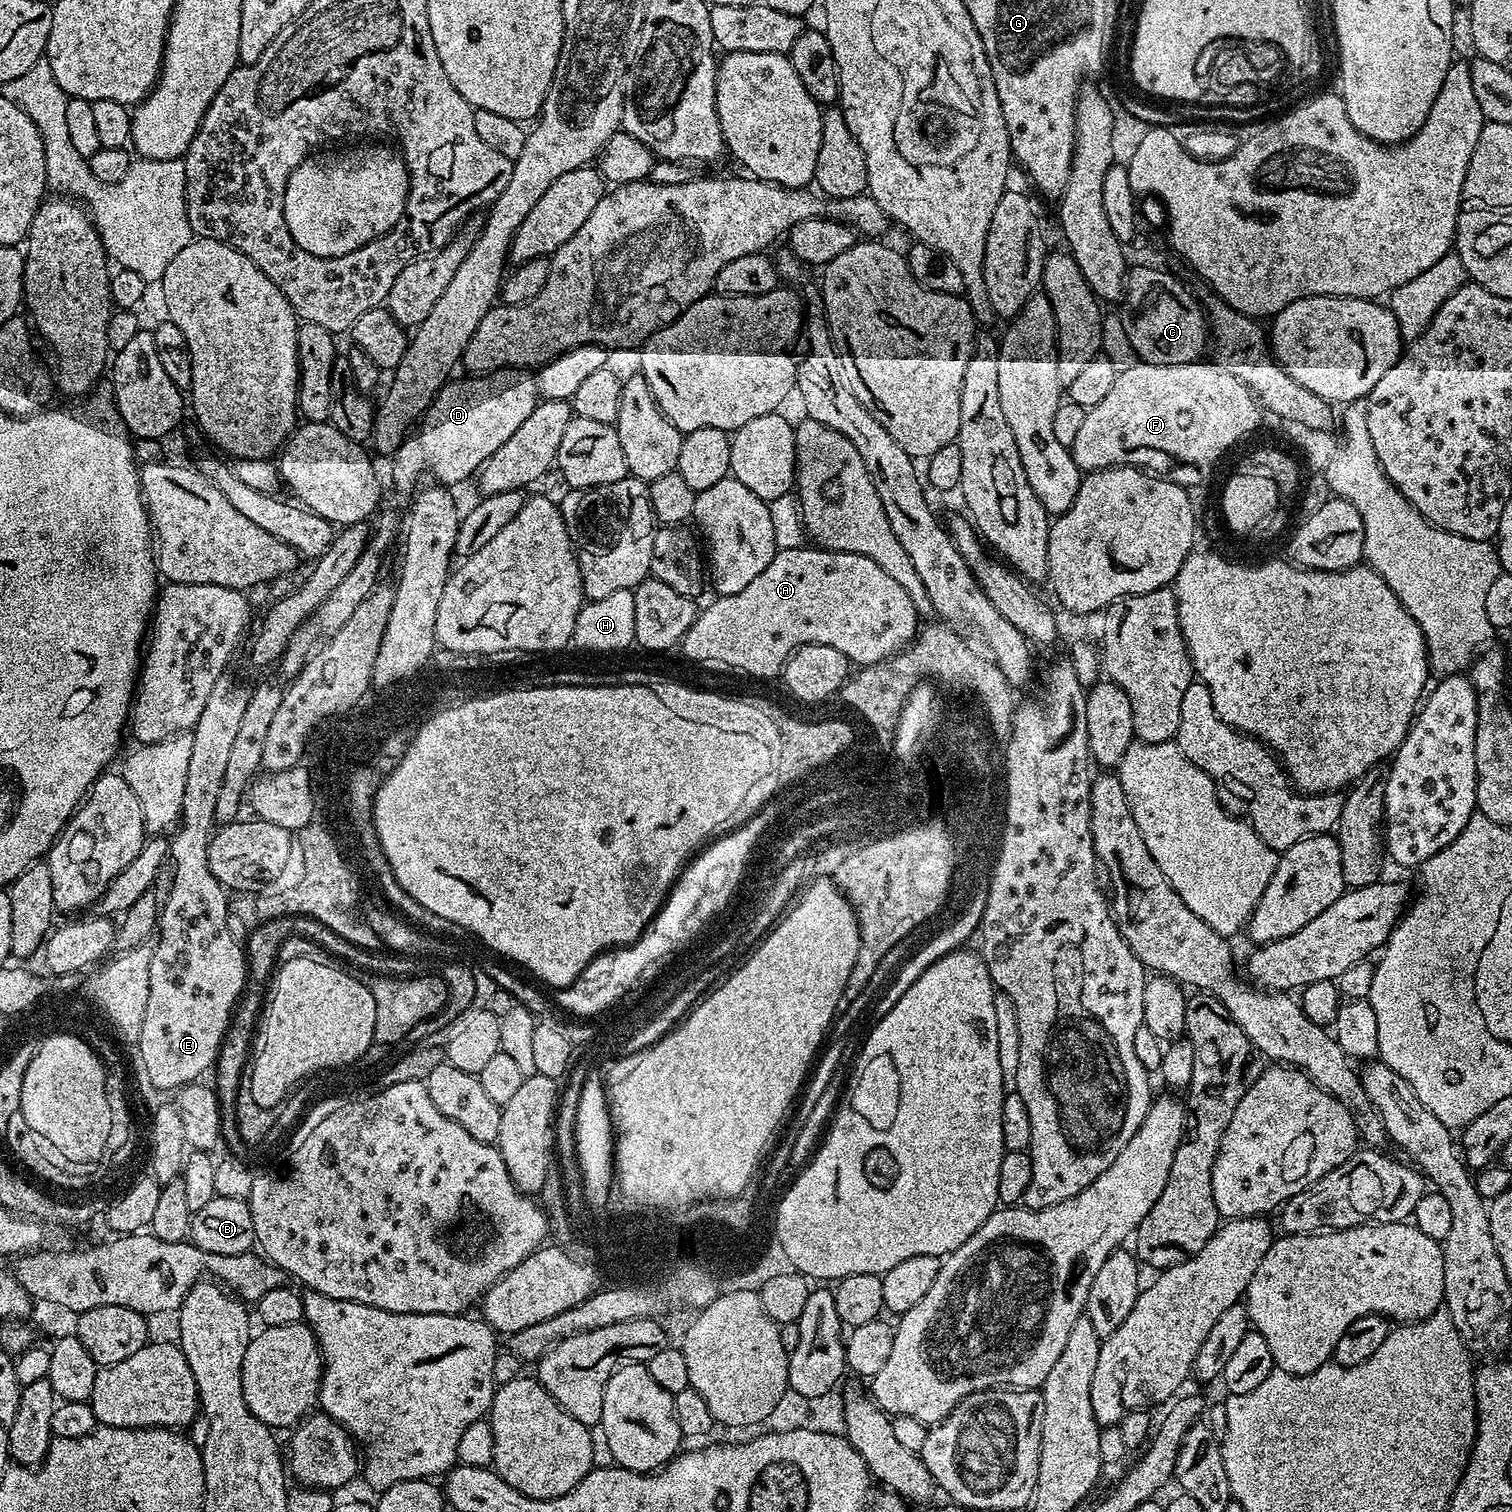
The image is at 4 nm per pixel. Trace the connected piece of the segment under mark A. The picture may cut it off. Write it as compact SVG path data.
M801 546L799 548L777 551L776 556L766 566L766 570L754 578L748 586L743 587L736 594L730 594L729 596L717 595L713 604L708 604L705 608L703 605L697 611L696 620L690 626L690 630L686 630L684 635L682 649L684 648L685 658L693 660L696 664L725 664L726 667L733 668L736 672L745 672L748 676L757 676L760 680L768 680L771 676L779 677L789 656L804 644L834 646L834 650L839 650L842 654L846 654L846 658L853 665L863 666L882 663L884 660L891 659L896 653L903 651L916 639L918 613L914 602L910 602L910 594L906 594L906 590L902 590L902 586L898 586L898 582L894 582L894 578L890 578L890 574L886 574L886 570L882 570L882 566L878 566L878 562L874 562L874 558L866 558L862 554L854 554L853 552L834 552L823 546L812 547L816 548Z

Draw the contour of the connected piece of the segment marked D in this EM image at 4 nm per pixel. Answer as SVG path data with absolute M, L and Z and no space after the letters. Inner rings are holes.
M502 368L493 372L466 376L466 379L456 382L447 381L436 393L435 399L429 404L415 430L411 431L393 452L390 458L393 486L406 498L415 491L416 482L426 472L435 479L433 480L435 483L444 486L453 486L452 484L458 484L468 477L471 479L488 457L494 454L532 414L539 396L536 379L527 369Z

